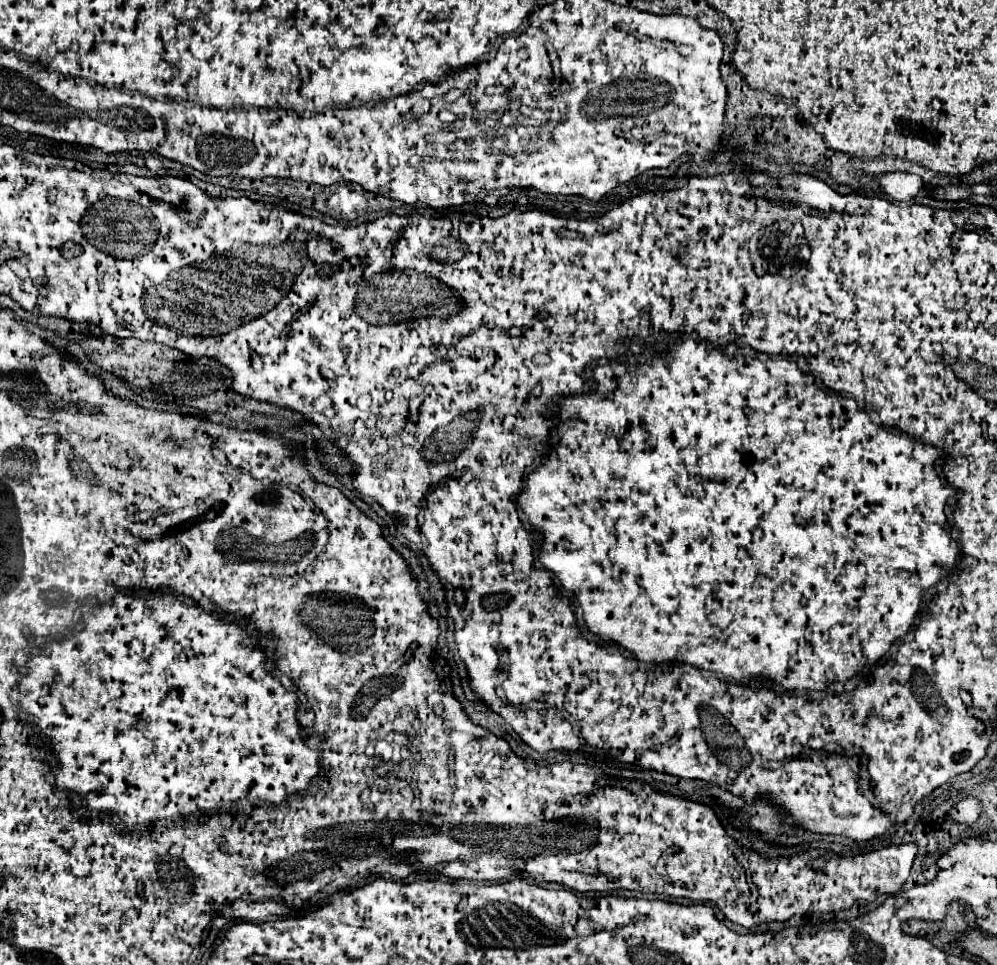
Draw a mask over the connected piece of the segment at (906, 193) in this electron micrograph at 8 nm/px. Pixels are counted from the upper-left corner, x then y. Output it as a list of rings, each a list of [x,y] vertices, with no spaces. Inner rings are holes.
[[[885,172],[881,178],[877,176],[877,182],[881,190],[891,198],[891,200],[911,200],[919,190],[923,190],[923,182],[917,174],[907,174],[907,172]]]

